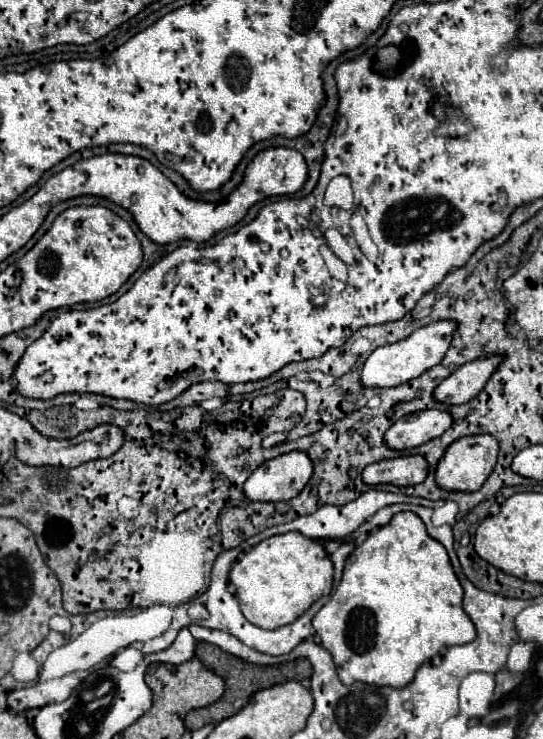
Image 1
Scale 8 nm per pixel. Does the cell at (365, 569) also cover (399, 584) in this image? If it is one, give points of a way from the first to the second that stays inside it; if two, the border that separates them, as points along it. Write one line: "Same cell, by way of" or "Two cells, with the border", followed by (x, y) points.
Same cell, by way of (382, 572)

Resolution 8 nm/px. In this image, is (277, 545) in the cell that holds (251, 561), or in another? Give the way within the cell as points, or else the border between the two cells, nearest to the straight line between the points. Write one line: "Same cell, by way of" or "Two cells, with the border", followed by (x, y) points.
Same cell, by way of (251, 560), (261, 558)

